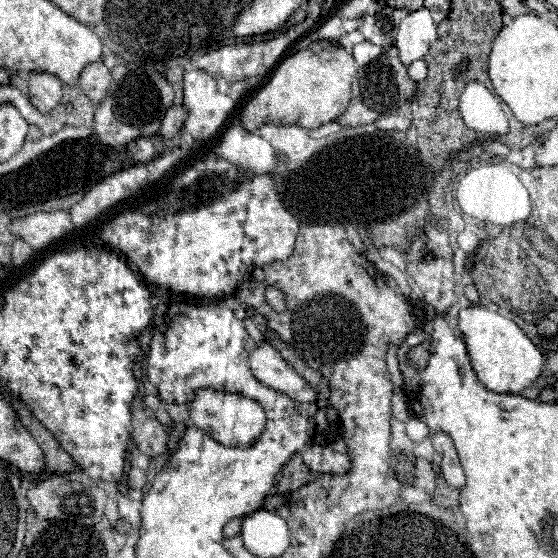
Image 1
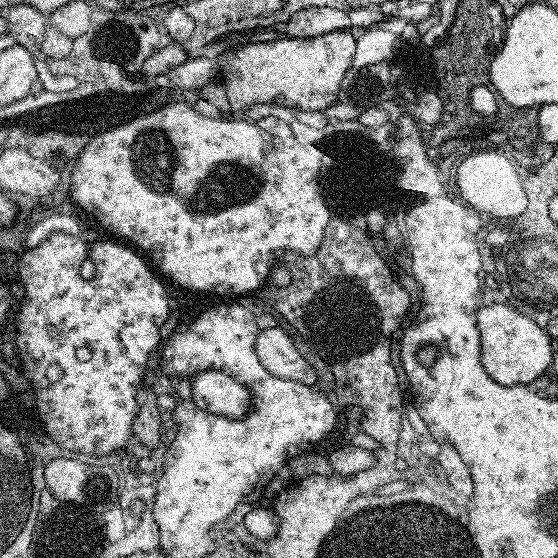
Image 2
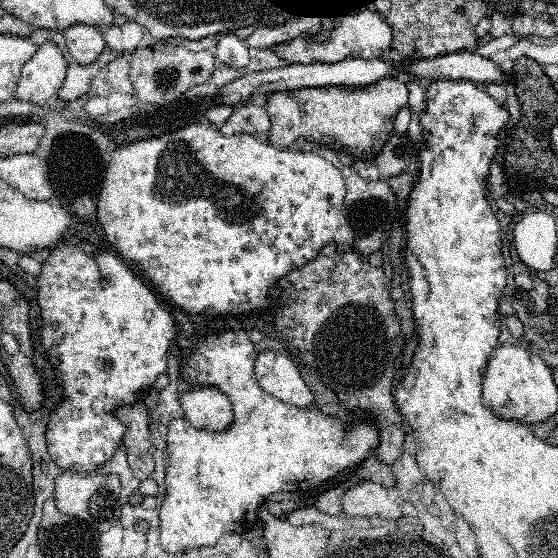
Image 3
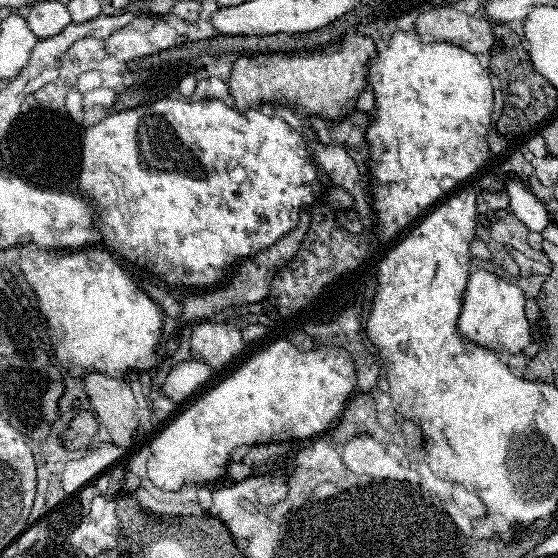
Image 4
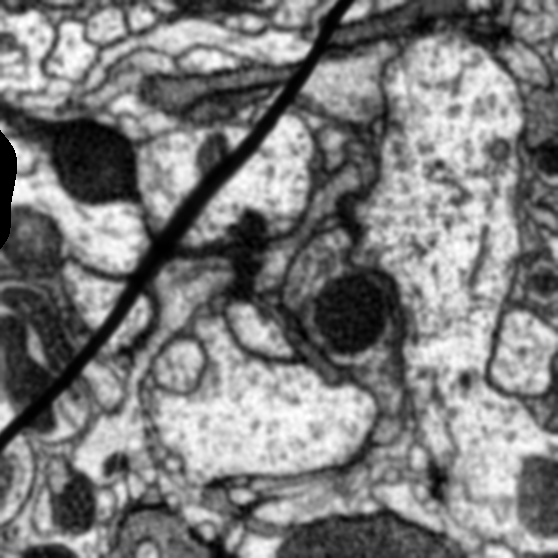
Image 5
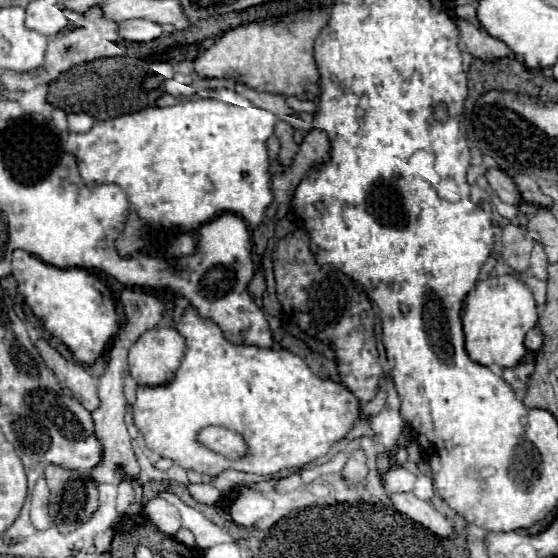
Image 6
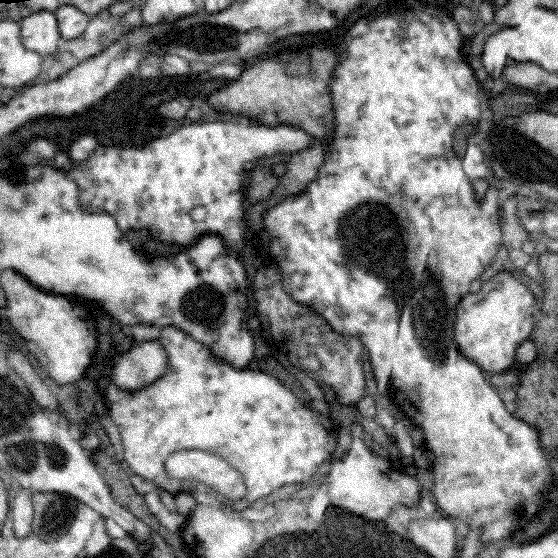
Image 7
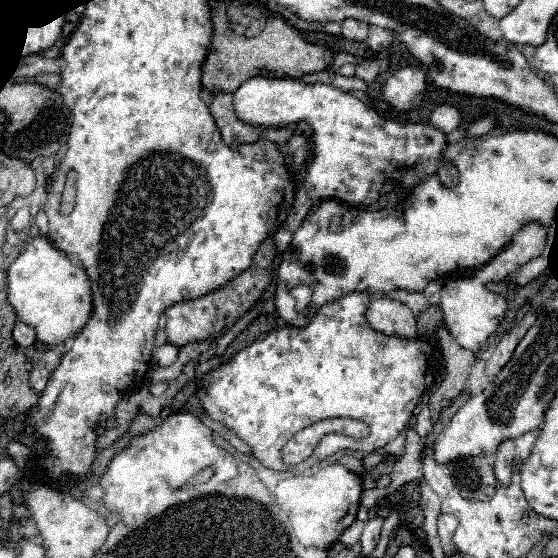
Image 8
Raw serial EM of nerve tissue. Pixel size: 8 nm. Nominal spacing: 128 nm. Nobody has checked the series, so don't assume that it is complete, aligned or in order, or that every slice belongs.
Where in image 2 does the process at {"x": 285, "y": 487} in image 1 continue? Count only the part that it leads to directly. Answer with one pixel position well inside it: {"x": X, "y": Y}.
{"x": 308, "y": 464}

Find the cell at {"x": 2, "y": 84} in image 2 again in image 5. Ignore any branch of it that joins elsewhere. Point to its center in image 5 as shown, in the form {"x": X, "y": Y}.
{"x": 70, "y": 59}

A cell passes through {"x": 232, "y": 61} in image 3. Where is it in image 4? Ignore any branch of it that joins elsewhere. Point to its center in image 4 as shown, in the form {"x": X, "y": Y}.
{"x": 189, "y": 10}

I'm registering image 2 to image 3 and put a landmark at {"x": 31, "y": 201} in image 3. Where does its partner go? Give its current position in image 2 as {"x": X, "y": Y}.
{"x": 15, "y": 188}

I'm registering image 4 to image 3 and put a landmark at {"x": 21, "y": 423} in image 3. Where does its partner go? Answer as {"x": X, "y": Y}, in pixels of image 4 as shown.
{"x": 14, "y": 414}

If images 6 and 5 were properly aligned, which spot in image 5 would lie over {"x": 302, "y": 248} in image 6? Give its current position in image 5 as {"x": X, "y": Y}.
{"x": 327, "y": 254}

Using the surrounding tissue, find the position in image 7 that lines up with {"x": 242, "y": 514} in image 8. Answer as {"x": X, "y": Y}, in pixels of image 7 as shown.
{"x": 286, "y": 553}

